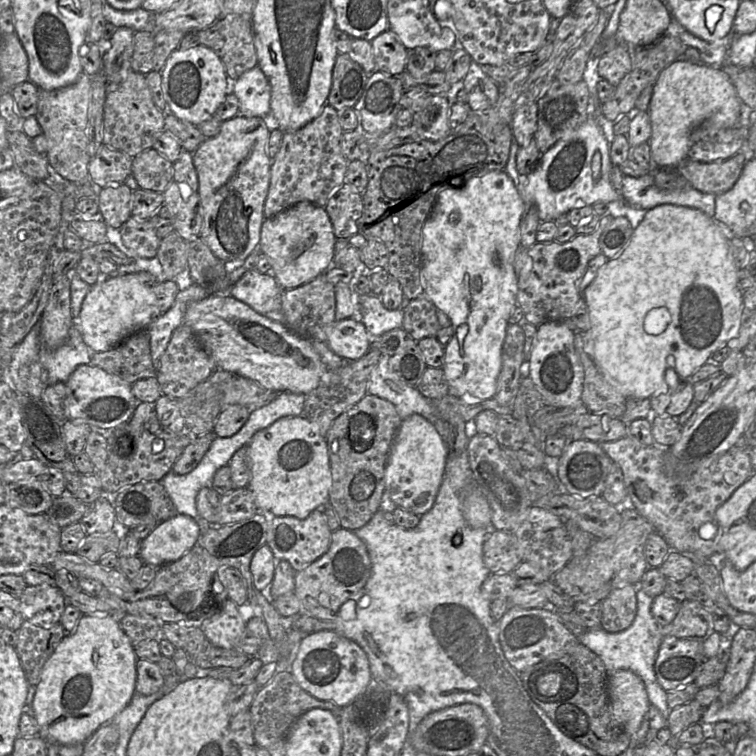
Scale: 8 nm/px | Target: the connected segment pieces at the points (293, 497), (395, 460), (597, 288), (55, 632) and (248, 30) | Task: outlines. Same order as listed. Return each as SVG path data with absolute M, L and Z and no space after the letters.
M302 415L280 418L270 426L256 432L246 447L251 469L248 488L260 512L305 519L315 509L324 507L329 502L332 473L328 444L315 422L310 422Z
M412 414L403 419L385 469L385 490L390 493L397 507L418 516L427 513L435 503L447 457L448 447L430 421L420 414Z
M662 204L658 205L652 209L649 209L645 212L645 215L642 219L642 221L639 223L639 225L634 229L633 234L626 245L626 247L614 258L608 259L607 262L602 265L597 272L596 277L594 280L586 287L582 294L582 298L584 298L587 306L588 306L588 314L591 322L591 336L592 336L592 350L593 355L596 360L596 364L599 367L600 371L602 372L605 379L619 392L621 393L625 398L636 398L636 399L645 399L645 398L651 398L652 396L658 396L659 394L666 393L669 390L669 387L665 381L665 371L666 369L672 368L677 373L679 379L689 379L699 368L701 368L703 365L705 365L710 356L721 347L725 347L727 344L727 341L729 340L730 336L733 334L733 332L739 327L740 324L740 318L743 312L743 292L739 288L739 282L738 282L738 274L737 274L737 268L734 264L734 258L732 253L732 246L731 246L731 240L729 240L722 230L719 228L719 226L715 223L715 218L710 217L706 215L704 212L702 212L699 209L690 208L686 206L678 206L673 204Z
M24 620L17 632L15 649L28 686L36 687L41 670L58 643L67 634L60 623L41 627Z
M221 16L211 26L197 31L196 36L200 45L210 48L221 59L230 82L236 81L244 72L258 65L252 20L248 16Z

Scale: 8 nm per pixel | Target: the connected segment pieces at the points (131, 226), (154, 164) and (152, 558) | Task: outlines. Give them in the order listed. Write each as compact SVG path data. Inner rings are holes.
M134 216L117 231L117 239L126 249L145 259L156 257L161 242L150 219L143 221Z
M153 147L133 158L132 175L139 188L164 193L173 181L174 163Z
M177 514L157 526L140 543L144 564L159 568L179 560L197 544L200 529L190 516Z

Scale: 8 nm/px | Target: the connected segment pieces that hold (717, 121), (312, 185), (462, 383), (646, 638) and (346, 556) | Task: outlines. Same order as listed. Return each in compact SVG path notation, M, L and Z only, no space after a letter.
M674 61L660 73L648 109L651 123L648 144L654 167L677 168L688 159L690 135L704 122L719 128L738 127L742 103L730 77L721 67Z
M326 104L322 113L304 127L296 131L283 133L279 152L272 160L270 170L270 185L264 204L264 217L271 218L301 201L325 207L334 191L345 183L345 173L348 161L343 156L340 141L343 129L338 120L337 111Z
M504 170L490 172L468 172L458 176L465 176L466 181L462 183L455 179L449 181L449 185L442 189L436 198L433 209L424 223L421 234L421 254L422 254L422 287L424 295L433 303L437 310L443 311L451 320L453 335L445 347L445 357L442 366L445 378L449 385L449 393L461 397L469 394L474 398L491 399L494 398L497 390L497 379L502 365L502 346L506 336L509 318L517 304L517 275L514 269L514 261L520 244L520 223L525 210L525 203L521 198L514 182Z
M639 587L637 588L636 597L637 612L629 628L617 633L609 633L601 627L587 629L577 637L577 640L600 657L608 673L616 670L630 670L637 674L645 684L650 704L657 707L668 720L671 711L667 705L668 692L657 682L654 669L657 652L664 637L651 613L653 597Z
M340 527L332 532L329 549L317 560L297 571L294 593L301 602L302 611L320 620L331 620L340 615L340 608L347 600L359 601L371 572L371 561L364 542L351 530Z

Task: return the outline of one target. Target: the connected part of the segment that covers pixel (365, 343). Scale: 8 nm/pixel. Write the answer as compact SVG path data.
M358 317L335 321L327 327L326 344L347 361L357 360L370 350L367 330Z

